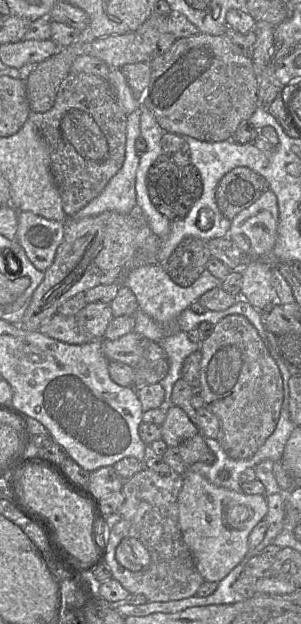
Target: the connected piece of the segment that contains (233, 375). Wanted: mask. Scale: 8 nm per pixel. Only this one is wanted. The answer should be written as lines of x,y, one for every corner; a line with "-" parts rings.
233,314
214,325
209,337
200,342
200,388
204,407
219,420
216,440
232,459
244,460
254,456
267,438
274,432
283,402
283,379
258,331
244,316

